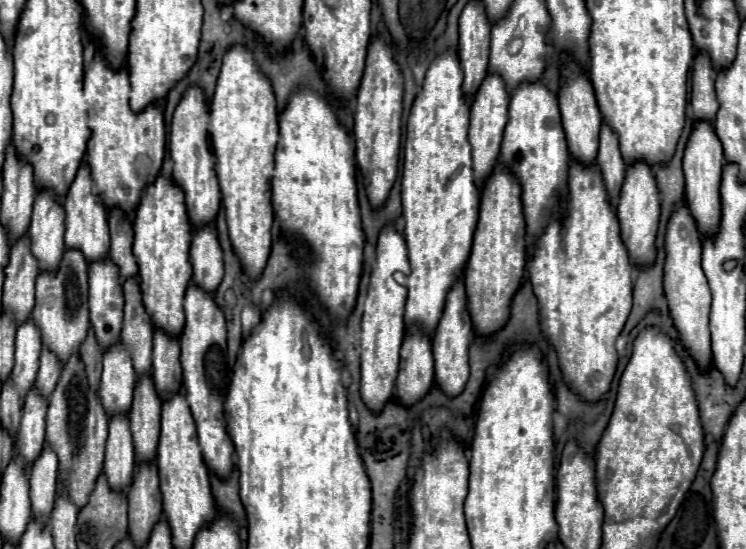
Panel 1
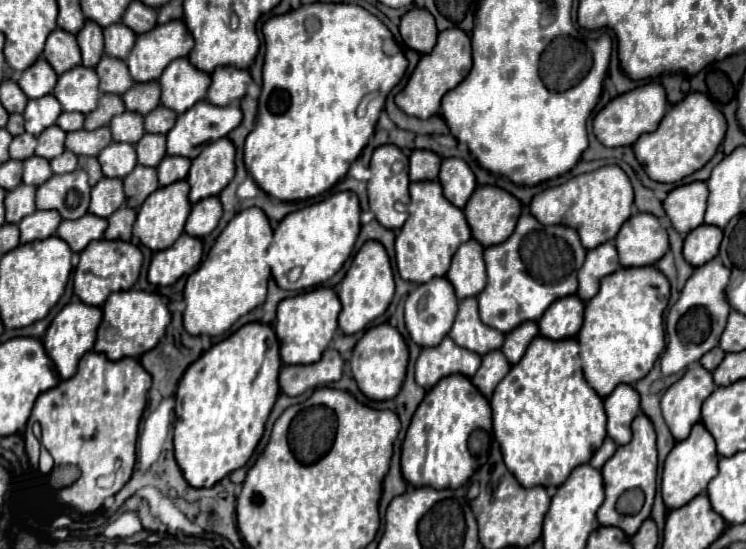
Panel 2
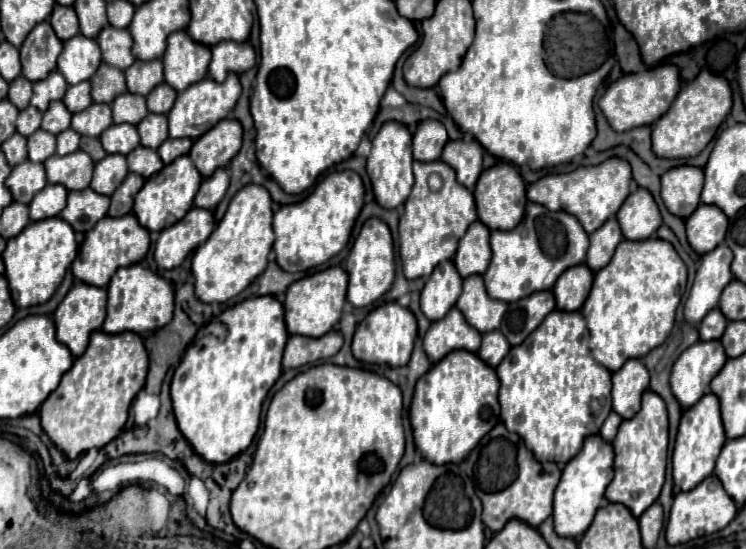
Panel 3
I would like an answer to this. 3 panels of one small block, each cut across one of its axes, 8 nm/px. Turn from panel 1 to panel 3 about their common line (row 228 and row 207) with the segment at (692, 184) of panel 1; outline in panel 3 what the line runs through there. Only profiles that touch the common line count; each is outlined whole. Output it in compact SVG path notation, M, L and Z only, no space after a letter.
M700 204L690 218L686 218L686 234L688 242L698 254L706 254L714 250L726 236L728 218L726 214L708 204Z

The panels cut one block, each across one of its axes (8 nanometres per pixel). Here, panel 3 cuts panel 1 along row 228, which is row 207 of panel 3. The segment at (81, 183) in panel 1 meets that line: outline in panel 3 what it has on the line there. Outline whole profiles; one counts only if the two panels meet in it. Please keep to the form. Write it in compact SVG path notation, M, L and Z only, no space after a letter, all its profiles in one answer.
M82 190L82 192L70 192L68 204L60 212L60 218L64 218L74 232L88 232L92 226L106 216L110 206L110 198L96 194L94 190Z

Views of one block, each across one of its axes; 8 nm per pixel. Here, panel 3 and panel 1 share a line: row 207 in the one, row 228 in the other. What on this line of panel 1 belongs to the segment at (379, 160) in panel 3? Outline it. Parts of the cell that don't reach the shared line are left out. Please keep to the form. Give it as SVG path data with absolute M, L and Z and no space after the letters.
M388 224L380 230L378 246L376 246L376 262L370 274L368 296L364 304L362 316L362 382L360 392L366 406L374 412L382 410L384 404L394 396L394 382L398 374L400 360L400 344L404 338L404 302L406 302L406 286L410 266L408 266L408 248L404 242L404 234L398 232L394 224Z

